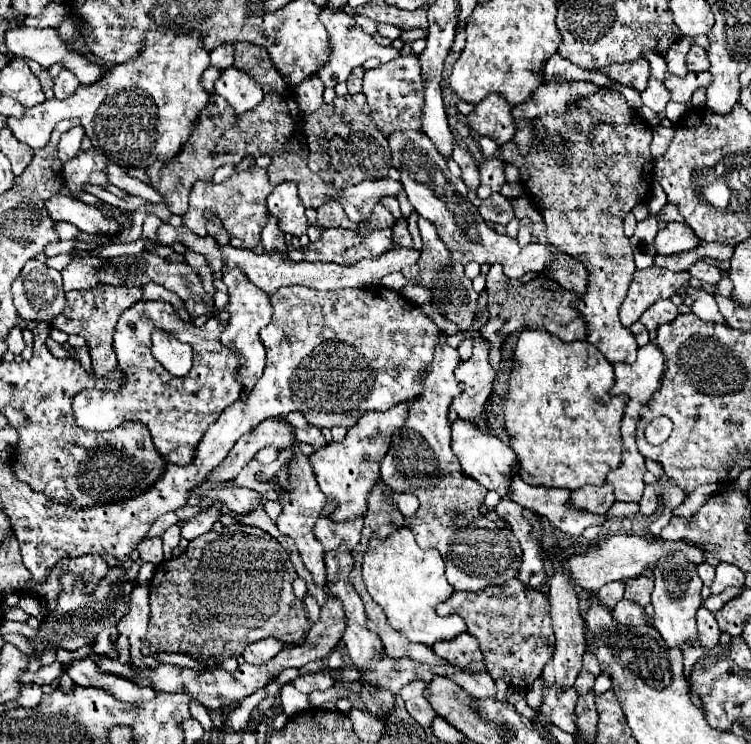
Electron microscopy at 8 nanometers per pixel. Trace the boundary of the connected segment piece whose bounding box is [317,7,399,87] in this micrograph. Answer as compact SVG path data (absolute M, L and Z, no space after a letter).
M331 7L321 9L319 19L321 19L321 23L325 25L325 29L329 33L329 57L327 57L325 65L317 71L317 77L323 81L325 87L335 87L337 83L347 81L351 71L355 67L361 67L371 57L377 57L381 63L391 61L393 57L399 57L399 51L395 47L379 45L371 35L363 33L363 29L355 23L353 17L345 17L345 13L341 9L331 9Z

